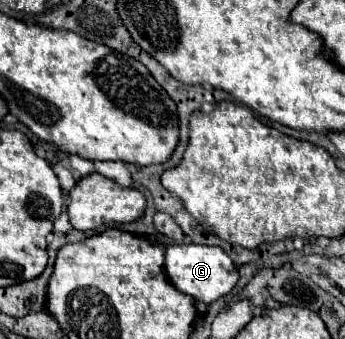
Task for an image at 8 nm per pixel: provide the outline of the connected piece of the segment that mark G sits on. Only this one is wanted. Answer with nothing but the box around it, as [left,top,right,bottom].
[165,244,239,302]

